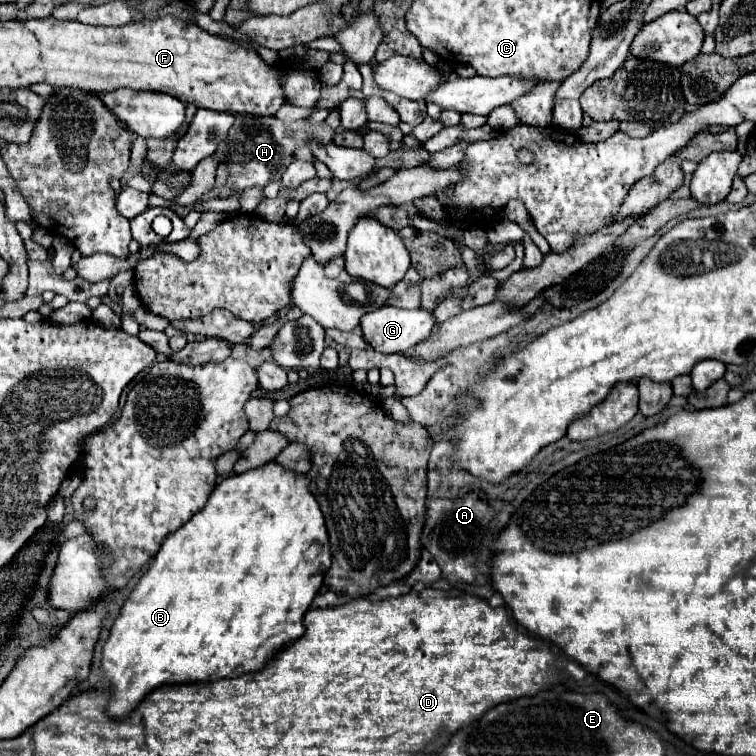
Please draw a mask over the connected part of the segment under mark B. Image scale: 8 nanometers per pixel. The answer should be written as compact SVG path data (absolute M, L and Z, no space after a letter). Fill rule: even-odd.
M270 461L262 467L244 471L242 475L230 475L230 477L222 479L210 493L204 509L200 509L186 525L182 525L180 529L176 529L164 537L160 551L156 553L156 557L150 563L150 567L146 569L146 573L140 577L130 599L124 603L120 617L114 621L110 637L102 649L102 671L104 671L106 679L110 681L110 693L112 693L110 705L108 705L108 715L126 717L134 709L134 705L138 701L142 701L142 697L146 697L146 693L150 693L152 689L156 689L164 683L200 683L200 681L218 681L224 677L234 679L234 677L252 673L254 669L260 669L262 665L266 665L278 653L278 649L282 649L282 645L304 635L302 617L310 609L310 605L324 581L324 573L328 571L328 567L330 567L330 547L328 547L328 531L324 525L324 515L320 511L316 497L310 491L310 479L304 473L284 469L282 465L274 465L274 461ZM312 543L320 543L322 551L318 553L318 557L314 561L308 561L304 553Z

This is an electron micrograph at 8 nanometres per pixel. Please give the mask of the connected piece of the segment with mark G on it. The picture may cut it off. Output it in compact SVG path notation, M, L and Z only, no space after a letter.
M386 305L386 307L380 307L372 313L362 315L360 329L362 329L362 335L364 335L366 343L372 349L376 349L380 353L404 353L410 347L424 341L430 335L434 323L436 323L434 315L424 313L424 309L400 309L400 307Z

